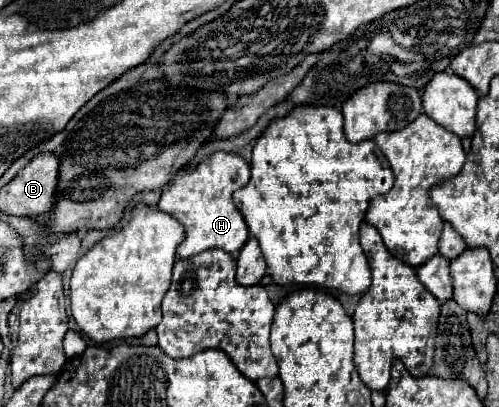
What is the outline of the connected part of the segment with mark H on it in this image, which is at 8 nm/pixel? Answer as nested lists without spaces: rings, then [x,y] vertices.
[[[216,151],[196,165],[196,169],[178,175],[164,191],[166,199],[172,199],[174,217],[184,225],[184,241],[180,243],[178,257],[188,259],[200,251],[218,247],[228,253],[236,253],[248,241],[248,225],[242,213],[232,203],[232,193],[248,183],[250,165],[236,153]]]

